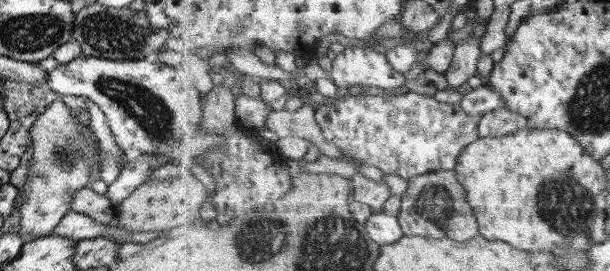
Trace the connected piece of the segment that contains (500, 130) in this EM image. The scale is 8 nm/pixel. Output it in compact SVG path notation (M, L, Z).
M504 106L482 116L478 130L480 130L481 137L499 137L515 133L528 126L526 116Z

